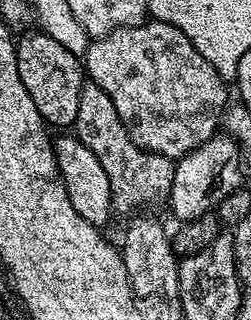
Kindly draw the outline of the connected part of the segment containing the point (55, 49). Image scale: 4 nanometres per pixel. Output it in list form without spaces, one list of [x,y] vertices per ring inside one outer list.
[[[34,31],[29,37],[19,38],[16,46],[18,59],[18,79],[22,79],[22,87],[30,91],[30,99],[34,99],[34,107],[38,107],[38,115],[49,126],[75,126],[78,115],[80,93],[86,84],[86,74],[81,58],[62,47],[61,43],[50,35]]]

